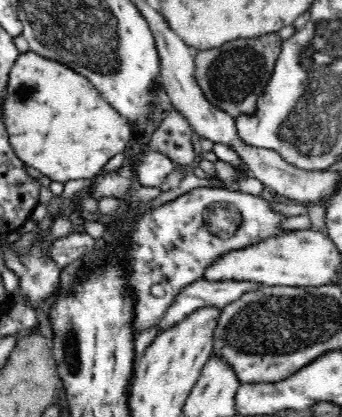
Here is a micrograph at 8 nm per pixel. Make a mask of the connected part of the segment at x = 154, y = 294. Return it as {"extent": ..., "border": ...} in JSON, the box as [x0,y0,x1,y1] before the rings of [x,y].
{"extent":[127,187,284,337],"border":[[[223,187],[188,189],[173,201],[168,201],[142,215],[133,225],[132,242],[134,244],[127,253],[130,257],[129,289],[135,298],[134,336],[137,337],[152,323],[159,323],[166,307],[174,301],[178,291],[190,283],[202,280],[205,268],[210,266],[218,255],[243,249],[258,241],[282,234],[284,230],[279,227],[279,223],[284,219],[282,215],[274,213],[269,203],[262,197]]]}

